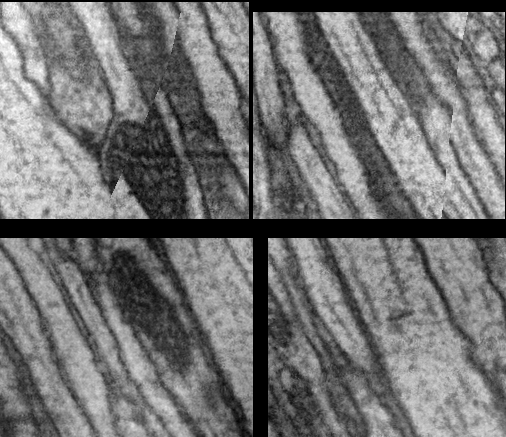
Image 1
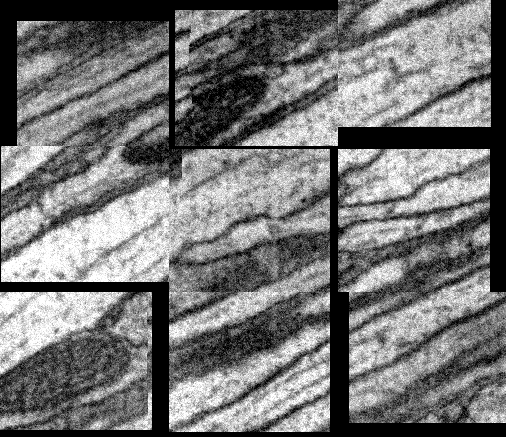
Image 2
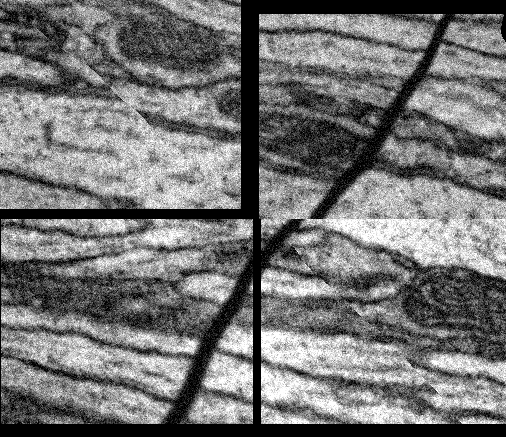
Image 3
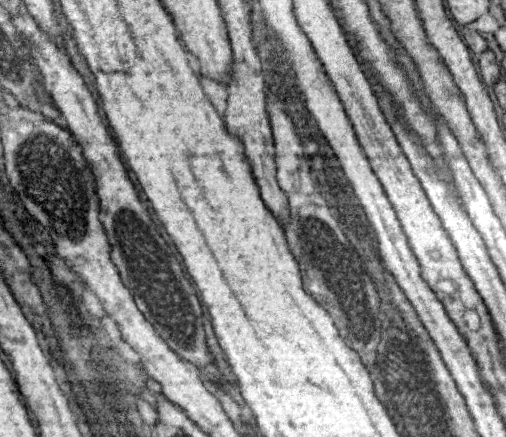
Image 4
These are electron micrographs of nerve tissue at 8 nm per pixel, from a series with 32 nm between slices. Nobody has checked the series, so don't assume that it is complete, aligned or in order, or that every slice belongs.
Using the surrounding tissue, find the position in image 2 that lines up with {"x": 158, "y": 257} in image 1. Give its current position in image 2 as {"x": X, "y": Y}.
{"x": 255, "y": 124}

